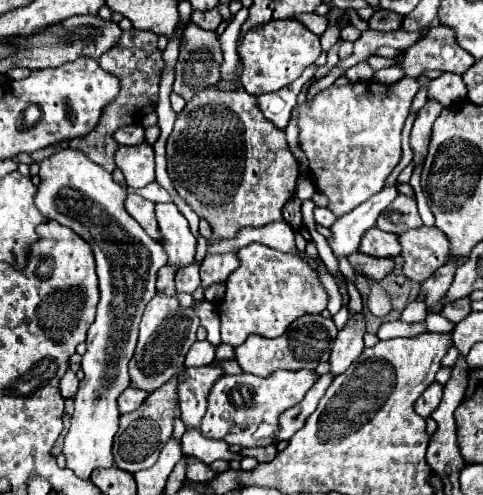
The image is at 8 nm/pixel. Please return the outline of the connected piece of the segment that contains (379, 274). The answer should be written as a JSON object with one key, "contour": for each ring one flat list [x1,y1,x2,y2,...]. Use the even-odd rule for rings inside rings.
{"contour":[[363,253,349,255,349,261,351,261,353,269,361,269,365,275,369,275,377,281,381,281,395,269,393,259,381,259,381,257,371,257,371,255,363,255]]}

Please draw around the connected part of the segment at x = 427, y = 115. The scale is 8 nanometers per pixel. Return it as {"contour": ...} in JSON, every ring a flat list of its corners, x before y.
{"contour":[[429,99,425,103,425,107,417,113,417,119,415,119,415,125,413,125,413,131,411,131,411,149,415,153,415,157,413,157,413,163,415,165,427,153,431,127,433,127,433,123,439,117,441,111,443,111,443,105,439,101,435,101,435,99]]}

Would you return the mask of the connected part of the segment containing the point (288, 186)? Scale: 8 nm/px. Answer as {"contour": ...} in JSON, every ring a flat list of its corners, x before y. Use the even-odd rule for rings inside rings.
{"contour":[[207,87,203,89,201,93,197,93,187,105,185,109,177,115,177,121,175,121,175,127,173,127,173,133,169,135,167,139,167,173,173,181,173,187,177,189,177,193,187,201,187,205,201,217,205,219,209,225,211,225,211,231,213,231,213,237,211,239,233,239,239,229,243,227,263,227,267,223,273,223,273,221,283,221,283,215,281,215,281,209,283,205,295,195,295,183,297,183,297,177,299,177,299,163,295,161,295,157,291,155,289,147,287,147,287,141,285,141,285,131,277,129,273,123,269,123,263,113,259,111,257,107,257,97,245,93,245,89,239,89,239,91,221,91,221,89,215,89,215,87]]}

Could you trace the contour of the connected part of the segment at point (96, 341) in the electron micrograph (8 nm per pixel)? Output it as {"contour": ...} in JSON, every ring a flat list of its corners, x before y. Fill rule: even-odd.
{"contour":[[67,147,43,159,39,179,37,207,49,219,83,237,91,245,97,261,101,301,97,305,97,317,87,333,87,353,81,361,85,379,79,385,75,413,63,443,67,467,77,477,89,479,95,469,113,467,111,445,119,421,117,397,129,387,127,365,135,353,139,321,145,305,157,293,155,279,159,267,167,263,167,253,163,245,153,241,125,211,123,201,127,191,113,181,111,173,93,165,81,151]]}

